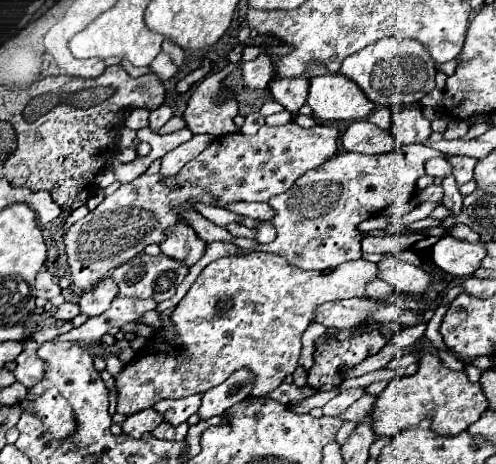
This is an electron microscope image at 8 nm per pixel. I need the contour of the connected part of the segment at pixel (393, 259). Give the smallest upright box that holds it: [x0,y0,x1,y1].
[378,254,430,294]

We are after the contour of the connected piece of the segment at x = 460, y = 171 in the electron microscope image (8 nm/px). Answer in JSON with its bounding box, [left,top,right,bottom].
[448,156,476,186]

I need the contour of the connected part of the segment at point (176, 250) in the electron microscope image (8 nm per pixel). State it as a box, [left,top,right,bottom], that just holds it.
[160,222,206,264]

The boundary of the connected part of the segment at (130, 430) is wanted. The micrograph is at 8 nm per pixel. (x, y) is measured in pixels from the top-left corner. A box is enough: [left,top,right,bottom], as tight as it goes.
[122,408,164,438]

